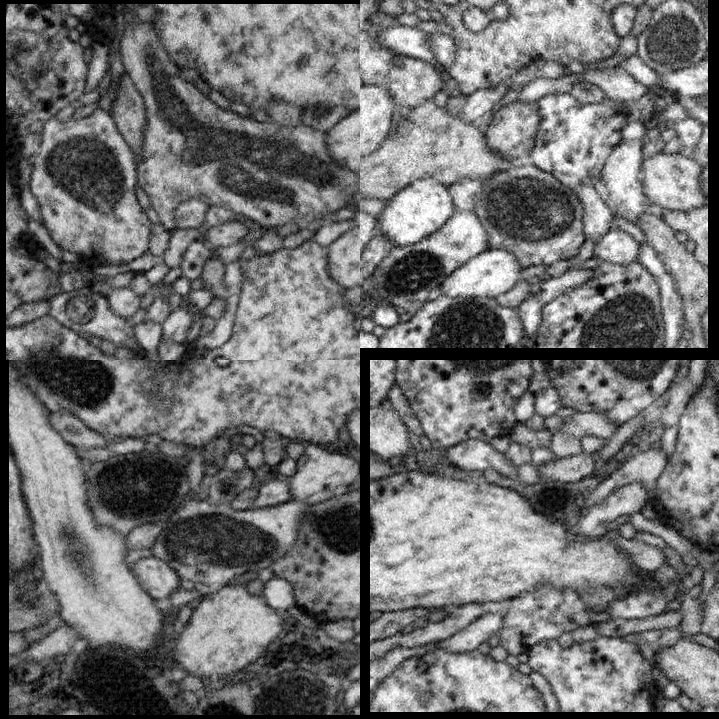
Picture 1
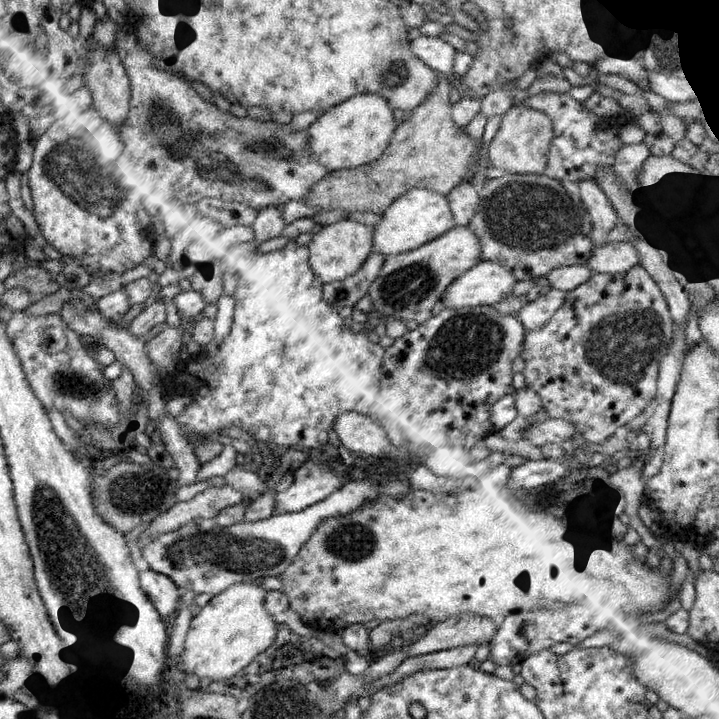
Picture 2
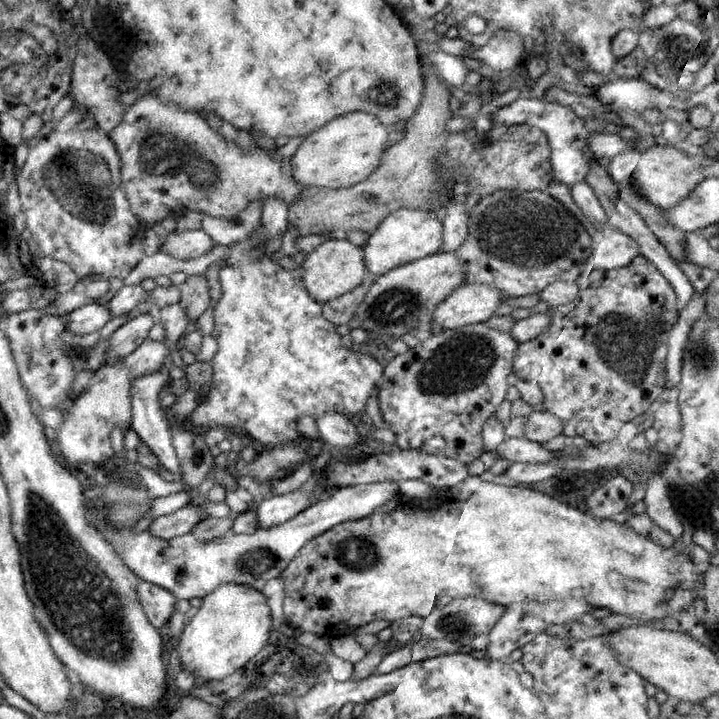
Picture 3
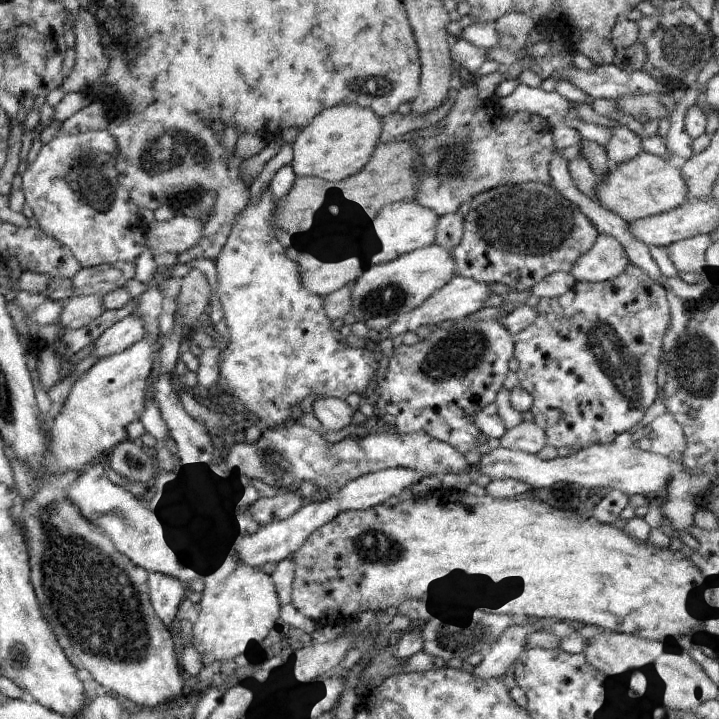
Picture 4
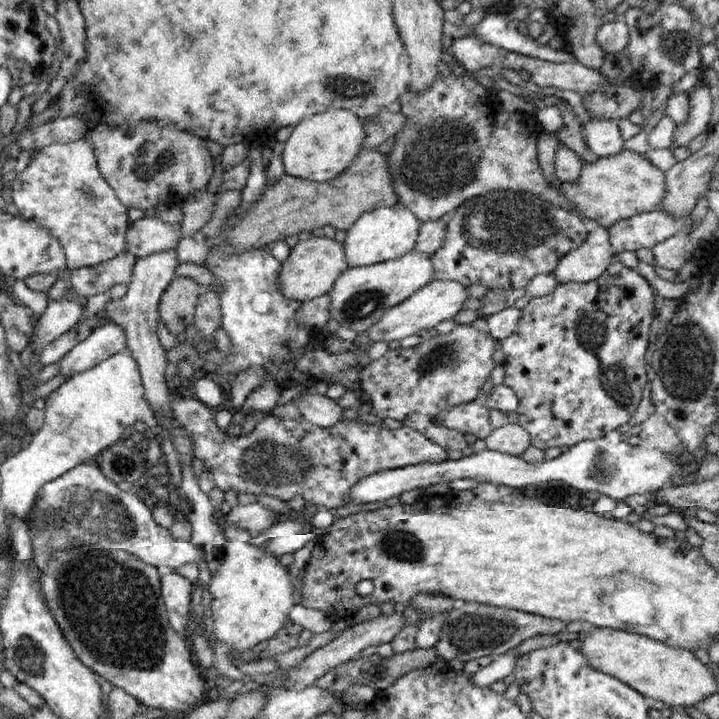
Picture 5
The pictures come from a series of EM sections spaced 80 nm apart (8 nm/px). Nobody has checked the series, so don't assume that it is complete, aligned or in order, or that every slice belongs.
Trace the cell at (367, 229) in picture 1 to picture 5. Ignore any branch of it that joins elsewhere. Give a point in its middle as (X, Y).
(313, 265)

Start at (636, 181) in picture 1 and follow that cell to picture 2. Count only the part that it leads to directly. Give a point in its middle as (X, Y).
(629, 159)

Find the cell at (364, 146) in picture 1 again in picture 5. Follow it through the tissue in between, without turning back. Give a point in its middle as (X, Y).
(320, 148)

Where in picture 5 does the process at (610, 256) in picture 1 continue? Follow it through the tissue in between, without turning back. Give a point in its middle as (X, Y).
(588, 263)

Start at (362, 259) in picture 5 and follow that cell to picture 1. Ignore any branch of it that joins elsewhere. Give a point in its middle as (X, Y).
(420, 210)

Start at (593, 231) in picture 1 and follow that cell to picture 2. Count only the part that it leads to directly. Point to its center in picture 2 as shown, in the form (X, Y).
(602, 213)

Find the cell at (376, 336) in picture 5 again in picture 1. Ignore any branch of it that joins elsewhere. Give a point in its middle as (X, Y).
(494, 272)

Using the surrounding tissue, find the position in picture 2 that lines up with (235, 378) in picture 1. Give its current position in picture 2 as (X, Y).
(230, 386)

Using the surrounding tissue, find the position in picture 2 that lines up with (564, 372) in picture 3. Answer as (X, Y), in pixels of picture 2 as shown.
(555, 379)

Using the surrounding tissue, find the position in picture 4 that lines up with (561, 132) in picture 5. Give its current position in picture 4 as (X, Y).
(570, 131)

